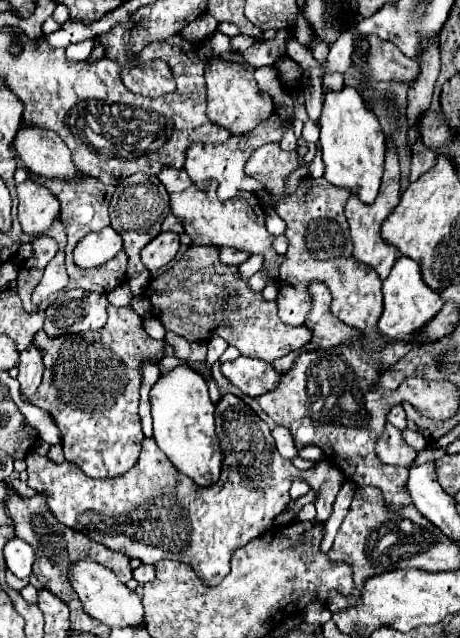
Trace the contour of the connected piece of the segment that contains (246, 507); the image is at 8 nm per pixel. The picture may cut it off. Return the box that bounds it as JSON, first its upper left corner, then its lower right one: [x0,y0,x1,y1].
[26,394,344,586]

